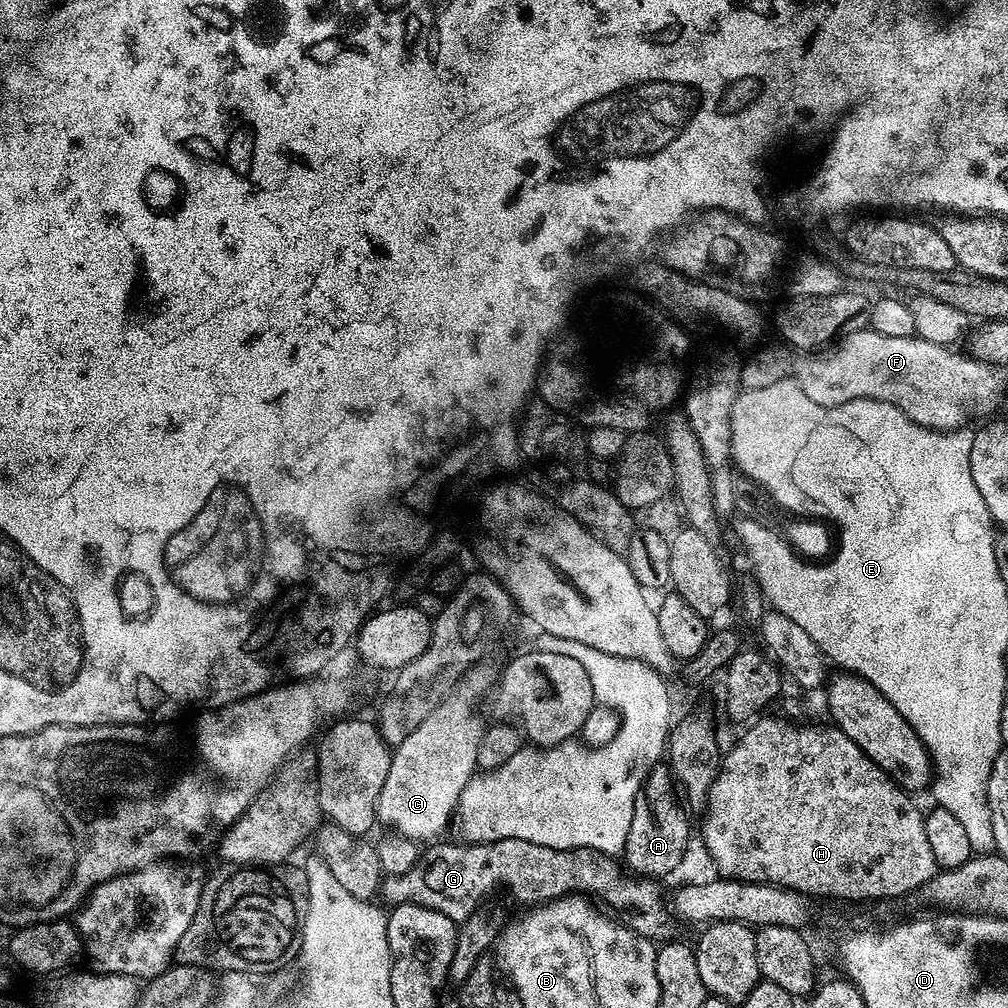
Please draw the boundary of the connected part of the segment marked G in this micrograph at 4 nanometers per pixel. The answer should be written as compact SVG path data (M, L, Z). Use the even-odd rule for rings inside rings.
M506 838L493 844L459 843L441 843L441 848L429 858L425 868L417 867L405 876L393 879L391 883L392 892L397 896L395 899L438 910L438 914L446 914L446 918L459 926L474 915L479 909L476 907L495 888L509 888L518 903L528 904L524 906L539 906L564 896L587 894L625 912L628 927L641 936L656 942L667 937L664 936L668 932L664 925L664 896L656 885L659 883L652 878L637 878L629 874L615 855L595 852L592 848L558 850L518 838Z

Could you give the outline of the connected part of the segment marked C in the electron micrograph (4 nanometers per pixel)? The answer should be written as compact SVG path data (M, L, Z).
M468 708L462 709L453 720L433 718L422 722L422 726L418 726L418 730L414 730L414 734L406 738L406 742L395 745L386 786L382 786L382 794L378 798L377 817L381 821L389 820L400 831L397 833L403 839L417 842L436 839L439 841L439 836L447 830L448 823L453 823L462 790L466 790L472 777L477 775L480 746L484 742L485 733L485 726L480 725L479 718Z

